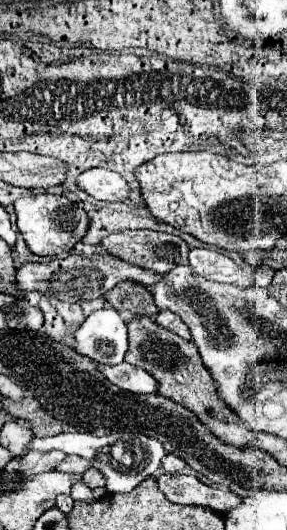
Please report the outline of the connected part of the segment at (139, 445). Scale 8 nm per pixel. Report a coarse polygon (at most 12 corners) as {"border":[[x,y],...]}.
{"border":[[59,433],[27,451],[91,461],[109,493],[129,493],[165,449],[141,433]]}

